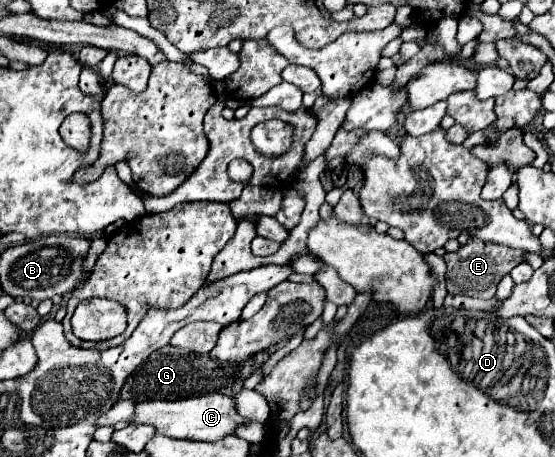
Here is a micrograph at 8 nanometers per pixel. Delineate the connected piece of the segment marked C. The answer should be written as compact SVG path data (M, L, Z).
M207 393L201 397L189 397L179 401L143 401L137 403L133 423L147 423L157 429L157 433L173 437L173 439L191 439L191 441L219 441L227 435L233 435L237 427L251 423L241 417L233 397L223 393Z

